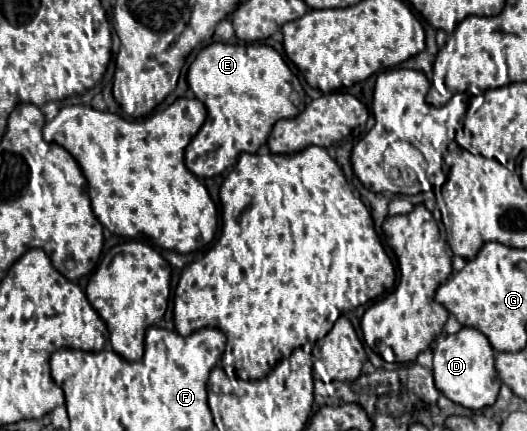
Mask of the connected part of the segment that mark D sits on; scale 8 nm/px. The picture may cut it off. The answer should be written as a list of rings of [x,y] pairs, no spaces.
[[[461,328],[457,334],[447,334],[433,348],[433,378],[439,392],[455,404],[481,410],[495,404],[501,380],[495,370],[495,350],[477,328]]]

